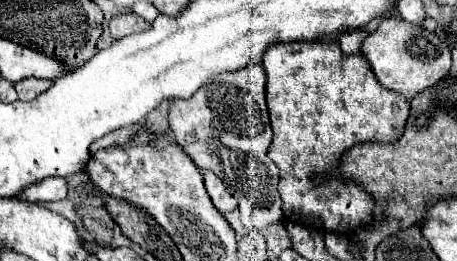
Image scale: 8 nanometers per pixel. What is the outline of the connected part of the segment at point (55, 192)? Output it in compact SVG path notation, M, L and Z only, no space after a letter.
M47 178L45 182L39 182L33 188L27 188L21 196L27 198L29 202L63 200L67 196L67 180L65 178Z

